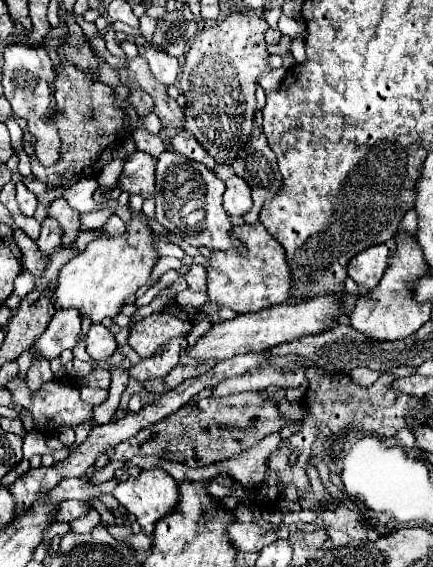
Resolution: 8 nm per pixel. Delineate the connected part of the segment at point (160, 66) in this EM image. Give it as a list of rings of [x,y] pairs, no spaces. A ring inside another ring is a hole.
[[[148,46],[148,50],[144,52],[144,58],[148,60],[150,70],[158,82],[162,82],[164,86],[172,86],[176,82],[176,76],[178,76],[178,60],[176,58],[168,56],[166,52],[156,50],[154,46]]]

